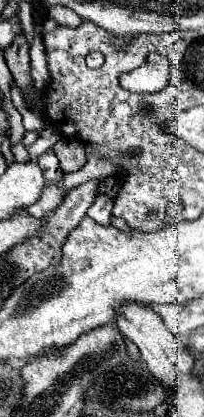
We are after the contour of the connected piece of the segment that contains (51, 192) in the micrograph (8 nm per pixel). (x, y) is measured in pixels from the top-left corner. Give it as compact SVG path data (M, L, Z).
M47 185L41 201L37 201L37 205L33 205L33 209L29 209L27 215L33 215L33 217L49 215L49 211L53 211L61 203L61 197L63 197L63 191L59 191L57 185Z

